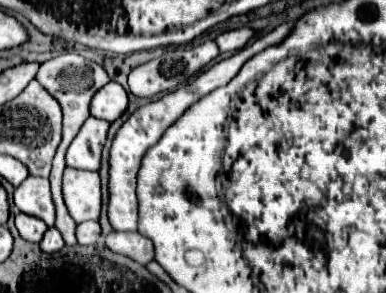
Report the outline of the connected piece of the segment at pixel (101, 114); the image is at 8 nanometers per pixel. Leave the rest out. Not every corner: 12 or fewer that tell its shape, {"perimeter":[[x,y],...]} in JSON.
{"perimeter":[[110,81],[92,97],[90,115],[112,123],[128,107],[124,87]]}

